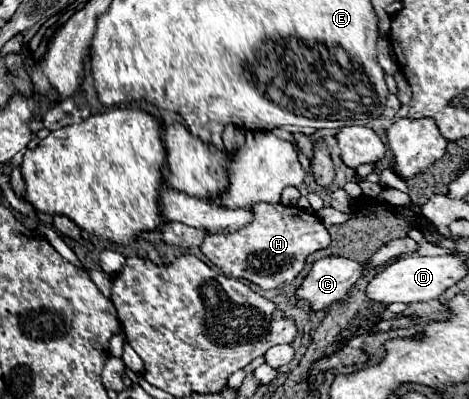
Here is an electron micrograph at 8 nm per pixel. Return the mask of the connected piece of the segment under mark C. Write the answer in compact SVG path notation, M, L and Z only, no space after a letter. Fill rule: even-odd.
M343 255L317 259L303 283L295 291L295 299L305 299L311 311L327 311L349 299L351 287L361 277L361 265Z

